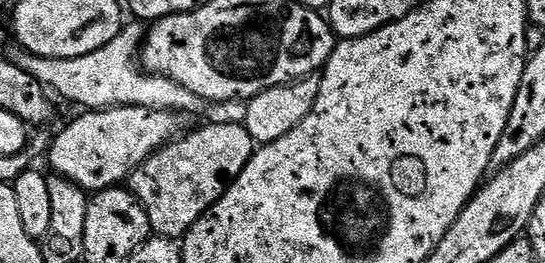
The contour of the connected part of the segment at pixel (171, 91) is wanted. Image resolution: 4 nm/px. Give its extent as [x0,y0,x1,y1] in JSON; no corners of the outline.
[20,20,203,116]

